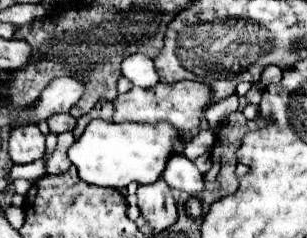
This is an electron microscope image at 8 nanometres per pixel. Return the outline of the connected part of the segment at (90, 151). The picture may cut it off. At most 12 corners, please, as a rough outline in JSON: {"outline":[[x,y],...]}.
{"outline":[[91,121],[69,159],[97,187],[161,179],[185,135]]}

